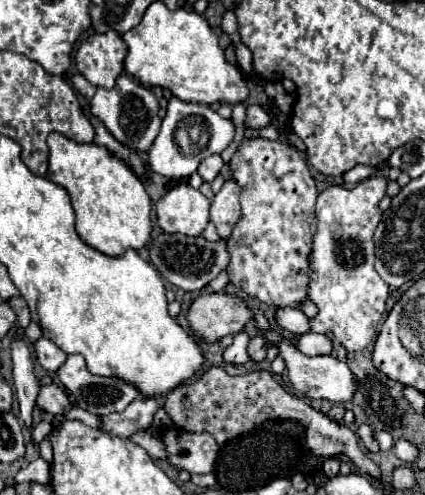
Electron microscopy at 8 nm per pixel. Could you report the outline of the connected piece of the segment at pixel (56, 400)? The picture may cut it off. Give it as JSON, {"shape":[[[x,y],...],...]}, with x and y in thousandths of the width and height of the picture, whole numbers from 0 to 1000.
{"shape":[[[125,774],[125,778],[96,782],[92,802],[87,802],[87,822],[111,834],[125,834],[125,838],[148,838],[167,826],[167,814],[162,814],[148,782]]]}

